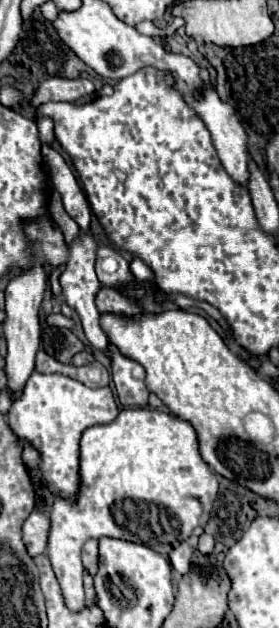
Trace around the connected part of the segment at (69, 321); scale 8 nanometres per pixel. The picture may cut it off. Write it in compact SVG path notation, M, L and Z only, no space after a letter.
M51 314L51 316L47 318L47 322L49 322L51 326L57 326L57 328L67 328L67 330L73 330L73 328L75 328L73 318L67 318L65 314Z

